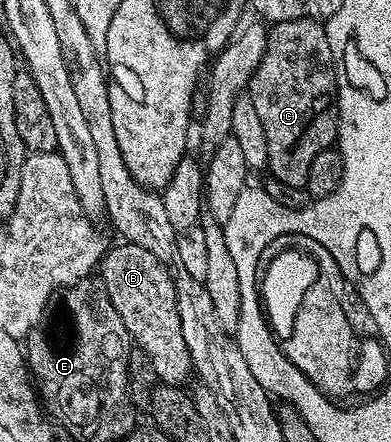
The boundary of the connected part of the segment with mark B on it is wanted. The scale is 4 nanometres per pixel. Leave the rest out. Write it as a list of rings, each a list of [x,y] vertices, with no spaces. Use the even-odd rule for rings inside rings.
[[[123,241],[117,244],[117,247],[109,246],[105,250],[104,258],[98,264],[99,282],[110,297],[114,309],[118,309],[118,317],[122,317],[122,325],[126,325],[133,344],[145,351],[147,366],[152,367],[155,378],[169,387],[184,387],[187,379],[193,378],[194,372],[190,349],[186,347],[186,340],[182,337],[182,321],[178,317],[176,286],[172,275],[164,263],[158,261],[154,253],[150,253],[150,249],[142,249],[142,245]]]

